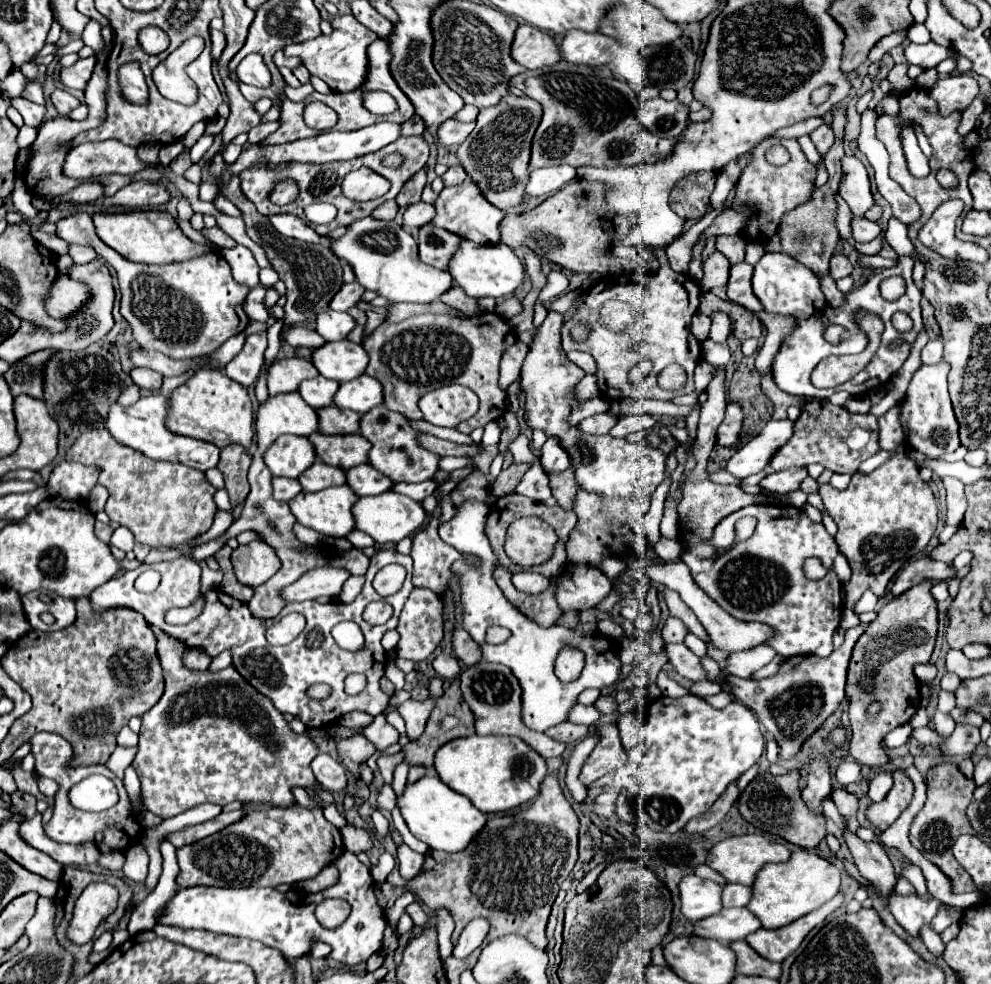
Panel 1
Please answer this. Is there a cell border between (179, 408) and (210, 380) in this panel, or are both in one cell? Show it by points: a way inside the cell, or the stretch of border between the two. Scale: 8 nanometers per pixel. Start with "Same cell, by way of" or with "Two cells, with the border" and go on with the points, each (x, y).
Same cell, by way of (193, 391)

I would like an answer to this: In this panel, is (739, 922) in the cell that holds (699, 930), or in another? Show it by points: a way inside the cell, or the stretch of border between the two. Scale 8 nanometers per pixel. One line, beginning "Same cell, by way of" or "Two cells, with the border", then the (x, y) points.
Same cell, by way of (740, 923)

